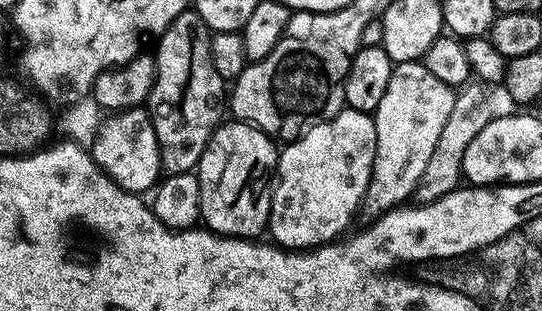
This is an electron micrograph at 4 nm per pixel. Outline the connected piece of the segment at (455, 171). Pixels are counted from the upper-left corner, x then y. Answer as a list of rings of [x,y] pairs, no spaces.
[[[478,78],[468,81],[457,93],[453,104],[452,113],[441,130],[437,144],[433,148],[432,157],[426,162],[425,172],[421,182],[416,188],[416,197],[422,202],[435,201],[458,187],[462,177],[462,167],[465,148],[497,117],[512,116],[516,113],[517,105],[507,91],[496,88],[496,85]]]

